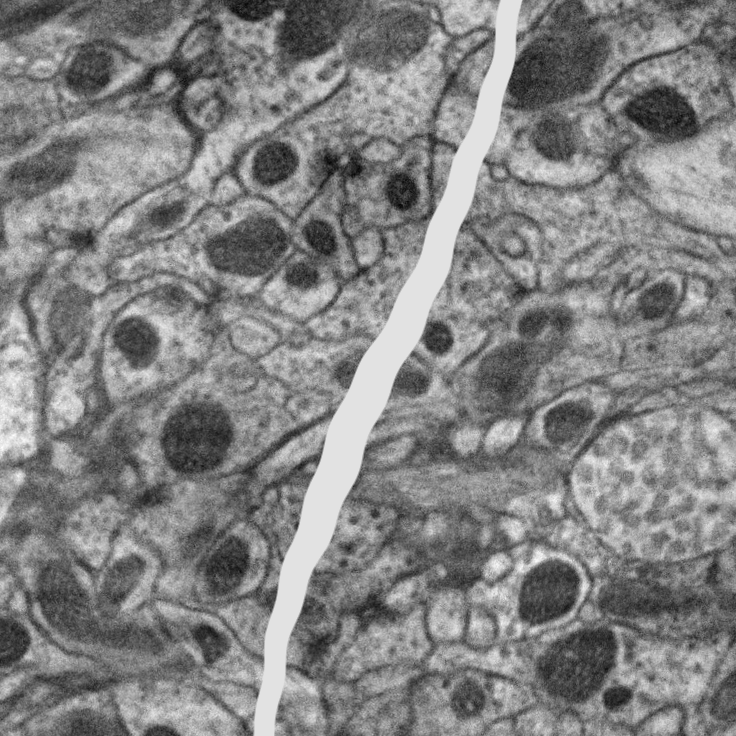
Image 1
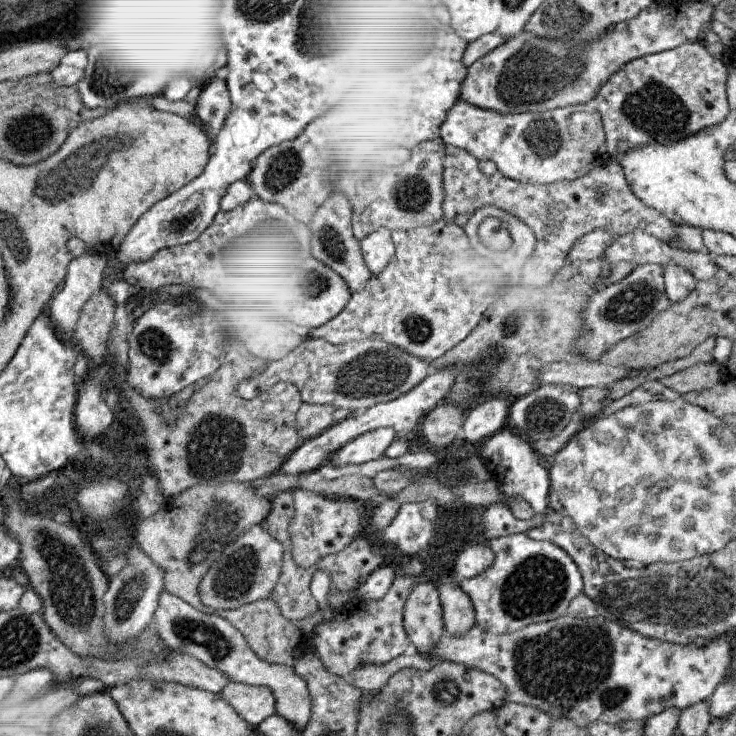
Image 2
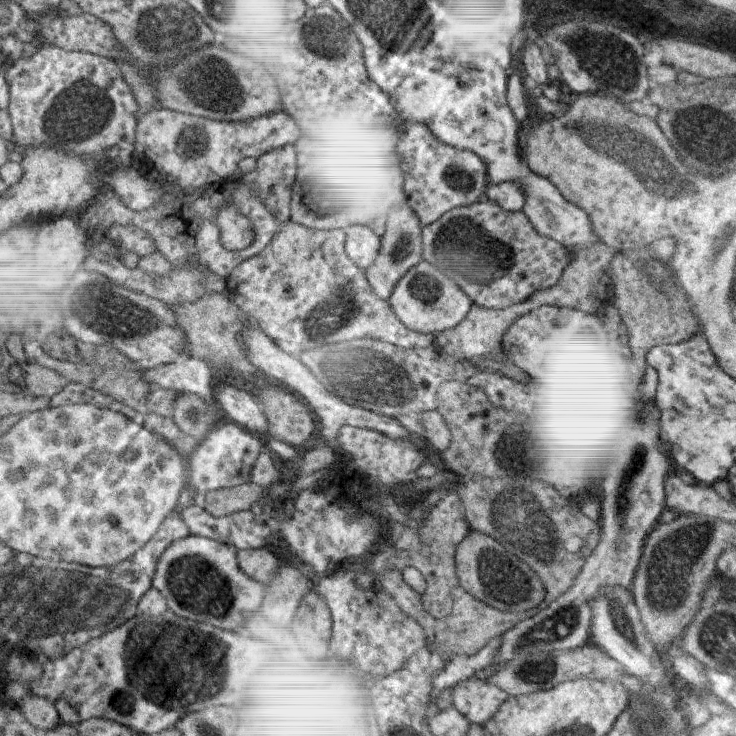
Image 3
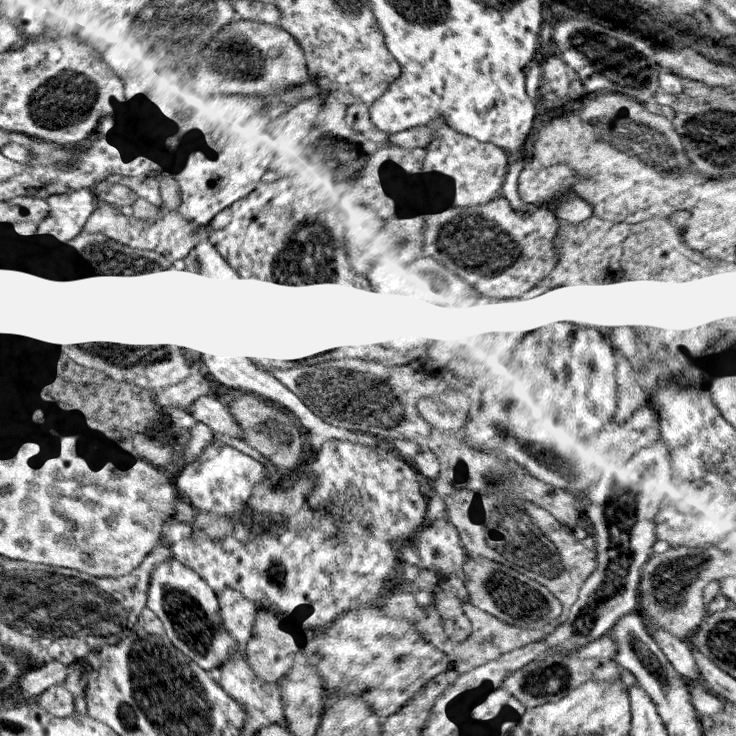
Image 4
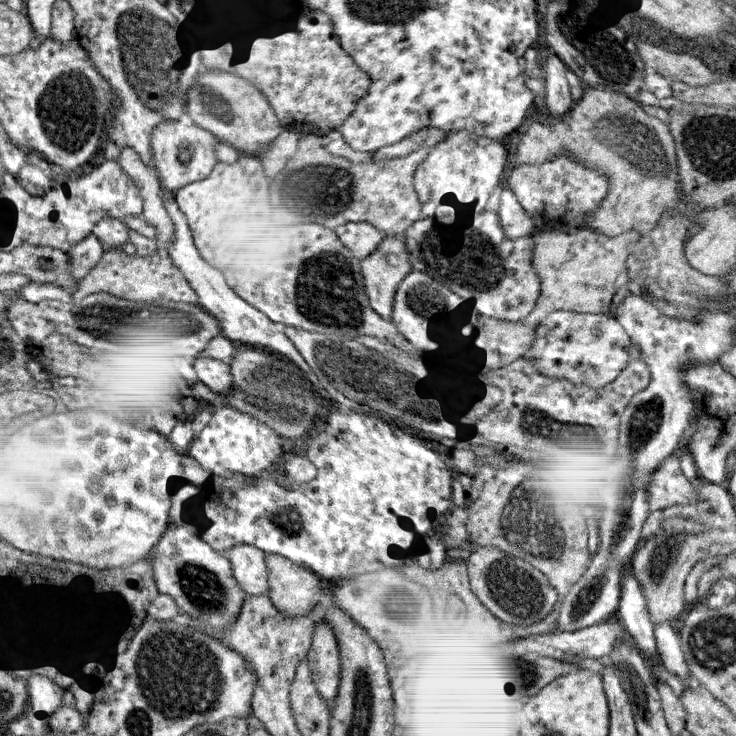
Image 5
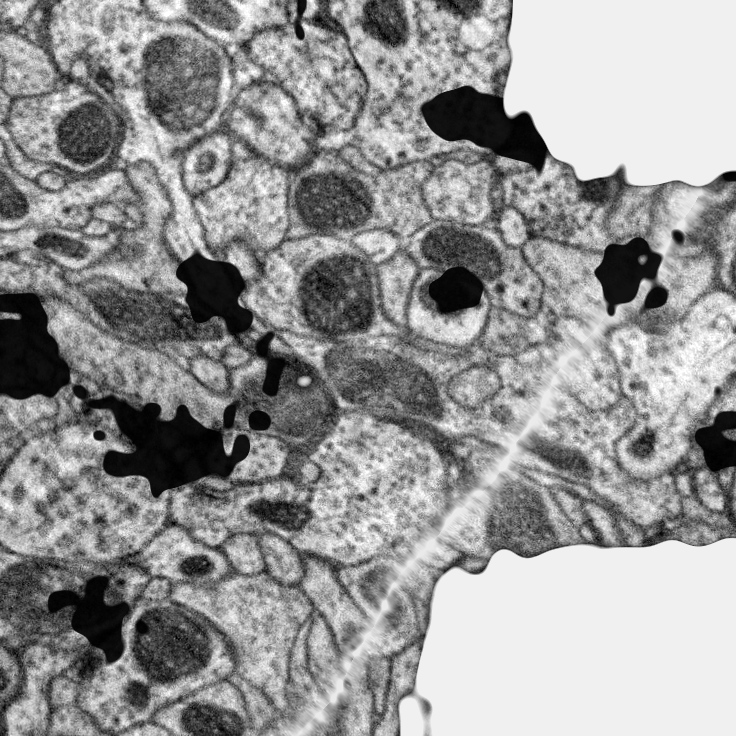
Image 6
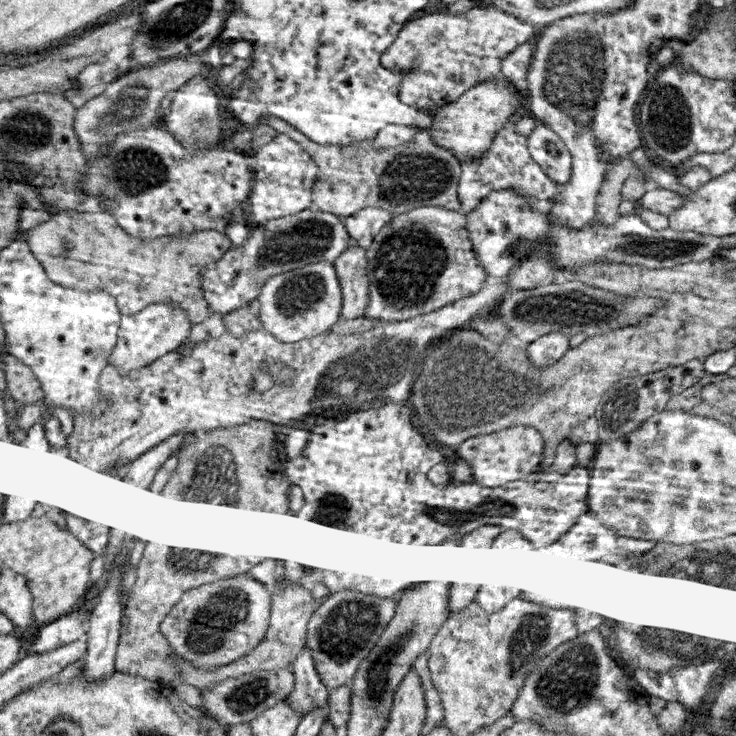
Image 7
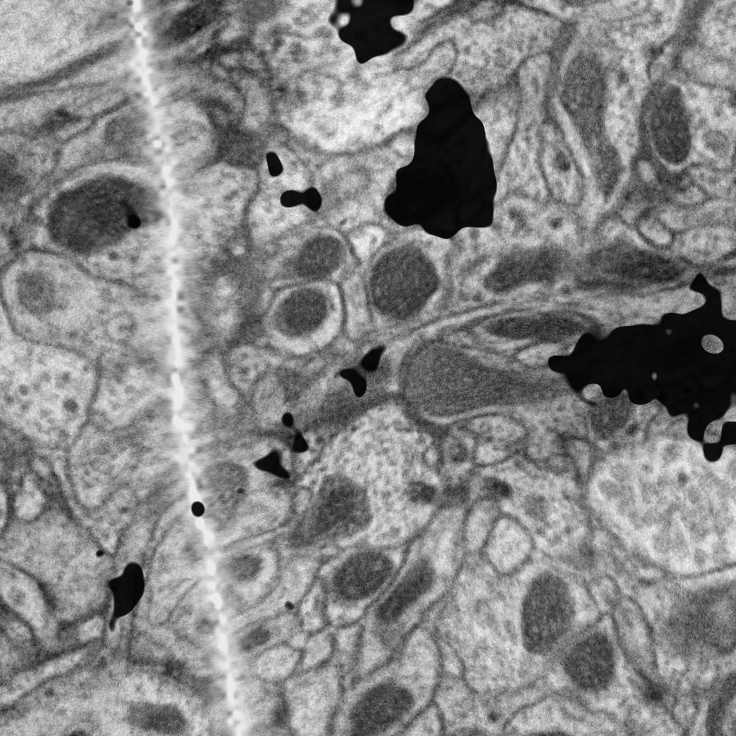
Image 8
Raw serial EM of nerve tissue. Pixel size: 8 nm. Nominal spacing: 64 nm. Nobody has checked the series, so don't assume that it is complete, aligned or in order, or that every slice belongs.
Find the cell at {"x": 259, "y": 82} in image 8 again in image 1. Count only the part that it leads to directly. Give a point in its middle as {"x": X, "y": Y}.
{"x": 379, "y": 196}

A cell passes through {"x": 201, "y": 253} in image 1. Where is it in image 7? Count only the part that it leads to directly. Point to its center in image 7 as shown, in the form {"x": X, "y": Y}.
{"x": 284, "y": 246}

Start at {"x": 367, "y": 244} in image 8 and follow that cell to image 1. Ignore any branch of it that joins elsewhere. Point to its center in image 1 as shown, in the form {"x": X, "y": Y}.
{"x": 369, "y": 247}

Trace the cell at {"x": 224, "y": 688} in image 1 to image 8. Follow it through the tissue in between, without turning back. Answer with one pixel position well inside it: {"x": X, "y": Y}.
{"x": 279, "y": 664}

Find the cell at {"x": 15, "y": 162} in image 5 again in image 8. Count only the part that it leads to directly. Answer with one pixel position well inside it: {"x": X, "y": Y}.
{"x": 714, "y": 184}

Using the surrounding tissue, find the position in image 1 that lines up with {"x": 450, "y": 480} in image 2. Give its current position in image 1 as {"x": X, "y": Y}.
{"x": 475, "y": 488}

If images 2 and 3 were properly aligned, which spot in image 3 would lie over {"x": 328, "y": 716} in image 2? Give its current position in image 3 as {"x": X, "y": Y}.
{"x": 407, "y": 716}

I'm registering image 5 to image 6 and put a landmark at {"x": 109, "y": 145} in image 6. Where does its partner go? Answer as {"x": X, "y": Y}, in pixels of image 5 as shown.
{"x": 92, "y": 131}

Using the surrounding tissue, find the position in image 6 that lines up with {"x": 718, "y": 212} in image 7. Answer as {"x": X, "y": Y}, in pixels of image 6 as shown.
{"x": 38, "y": 217}

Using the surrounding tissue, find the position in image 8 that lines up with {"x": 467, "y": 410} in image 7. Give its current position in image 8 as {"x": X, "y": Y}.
{"x": 455, "y": 398}

